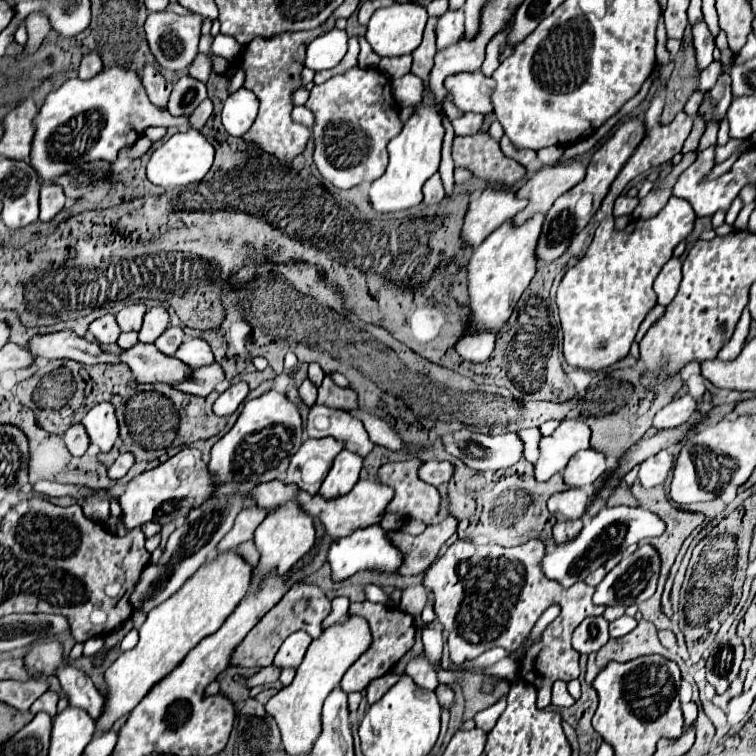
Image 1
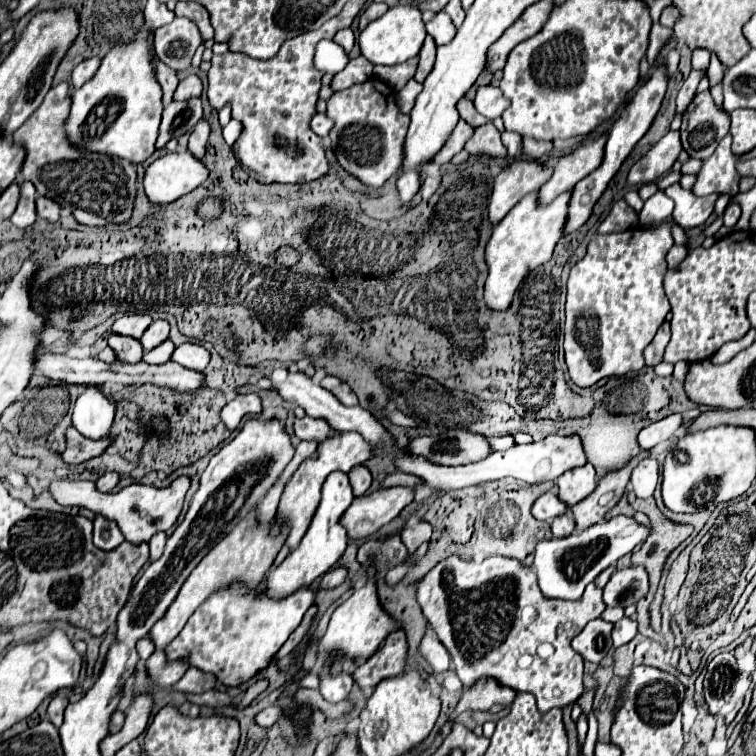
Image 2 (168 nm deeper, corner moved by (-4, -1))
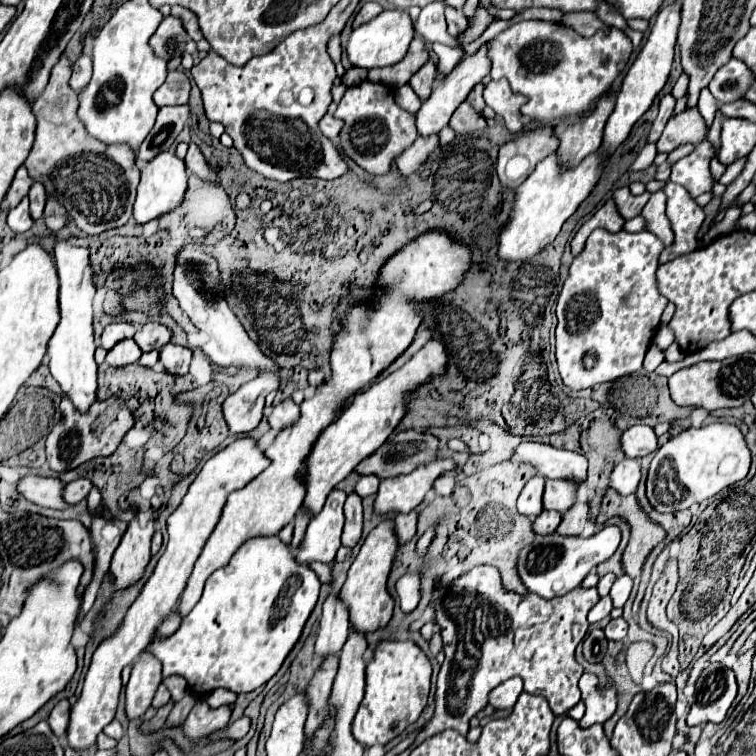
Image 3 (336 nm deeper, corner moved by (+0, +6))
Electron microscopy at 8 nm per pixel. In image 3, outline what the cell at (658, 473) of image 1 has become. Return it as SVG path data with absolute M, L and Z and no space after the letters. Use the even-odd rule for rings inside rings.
M624 459L614 467L610 485L620 495L630 495L630 493L636 493L640 479L642 479L640 459Z

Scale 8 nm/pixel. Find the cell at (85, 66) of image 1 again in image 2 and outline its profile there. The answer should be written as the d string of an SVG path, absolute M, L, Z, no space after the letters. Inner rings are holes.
M88 58L88 60L80 62L72 70L72 84L74 84L74 88L80 88L84 82L88 82L96 74L98 66L100 66L100 58Z

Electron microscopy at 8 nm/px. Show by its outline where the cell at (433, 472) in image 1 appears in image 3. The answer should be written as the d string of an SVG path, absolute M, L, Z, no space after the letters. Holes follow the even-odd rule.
M364 475L358 483L356 483L356 493L360 497L366 497L366 495L372 495L378 491L378 485L380 485L380 477L376 475Z

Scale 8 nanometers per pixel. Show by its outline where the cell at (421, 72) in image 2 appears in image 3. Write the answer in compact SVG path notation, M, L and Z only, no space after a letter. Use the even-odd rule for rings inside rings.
M430 57L410 79L410 87L420 95L420 99L428 99L432 93L432 83L434 83L434 67L436 61Z

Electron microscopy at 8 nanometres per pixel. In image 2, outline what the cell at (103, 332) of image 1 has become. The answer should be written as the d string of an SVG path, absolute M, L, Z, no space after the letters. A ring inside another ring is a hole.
M108 336L108 346L114 350L116 360L120 362L140 362L142 360L142 346L138 340L130 336Z

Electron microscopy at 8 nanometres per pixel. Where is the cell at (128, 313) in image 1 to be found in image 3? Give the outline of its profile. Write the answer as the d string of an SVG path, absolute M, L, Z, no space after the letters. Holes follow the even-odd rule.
M116 321L116 323L110 323L104 327L104 333L102 333L102 347L104 349L110 349L114 347L114 343L118 343L120 339L128 339L128 337L134 337L138 325L134 323L128 323L128 321Z

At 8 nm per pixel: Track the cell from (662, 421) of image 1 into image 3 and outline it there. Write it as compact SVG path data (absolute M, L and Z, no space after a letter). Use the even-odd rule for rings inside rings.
M632 425L622 435L622 451L628 457L644 457L658 447L658 437L650 425Z

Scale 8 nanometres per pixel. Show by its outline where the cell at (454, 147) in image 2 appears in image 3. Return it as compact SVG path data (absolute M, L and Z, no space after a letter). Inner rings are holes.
M438 133L436 135L430 135L430 137L418 137L398 159L396 159L396 165L400 169L400 173L404 175L412 175L414 171L418 171L424 161L428 159L428 155L440 145L440 137Z

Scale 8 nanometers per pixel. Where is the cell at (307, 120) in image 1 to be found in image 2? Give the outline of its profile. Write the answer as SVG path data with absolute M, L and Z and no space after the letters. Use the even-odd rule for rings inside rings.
M316 114L316 116L312 118L312 130L314 130L318 136L322 136L322 138L330 134L332 126L334 126L334 122L332 122L326 114Z

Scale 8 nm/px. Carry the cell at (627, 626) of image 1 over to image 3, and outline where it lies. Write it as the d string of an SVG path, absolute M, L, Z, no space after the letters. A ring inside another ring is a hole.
M622 617L610 619L610 623L604 627L604 633L606 633L608 639L620 639L620 641L624 641L626 633L628 633L628 623Z

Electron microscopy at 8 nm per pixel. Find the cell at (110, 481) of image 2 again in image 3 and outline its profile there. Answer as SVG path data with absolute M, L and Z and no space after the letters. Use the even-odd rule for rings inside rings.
M76 479L76 481L72 481L72 483L68 483L66 485L66 491L64 491L64 499L68 501L68 503L80 503L82 499L86 499L88 497L88 493L90 493L90 489L94 487L94 483L90 481L90 479Z

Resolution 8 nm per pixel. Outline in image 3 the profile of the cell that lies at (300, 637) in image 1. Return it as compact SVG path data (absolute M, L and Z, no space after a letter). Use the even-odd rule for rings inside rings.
M198 701L184 721L184 731L190 739L198 741L218 729L224 729L228 725L230 717L232 717L230 705L222 705L222 707L212 709L212 707L208 707L206 701Z

